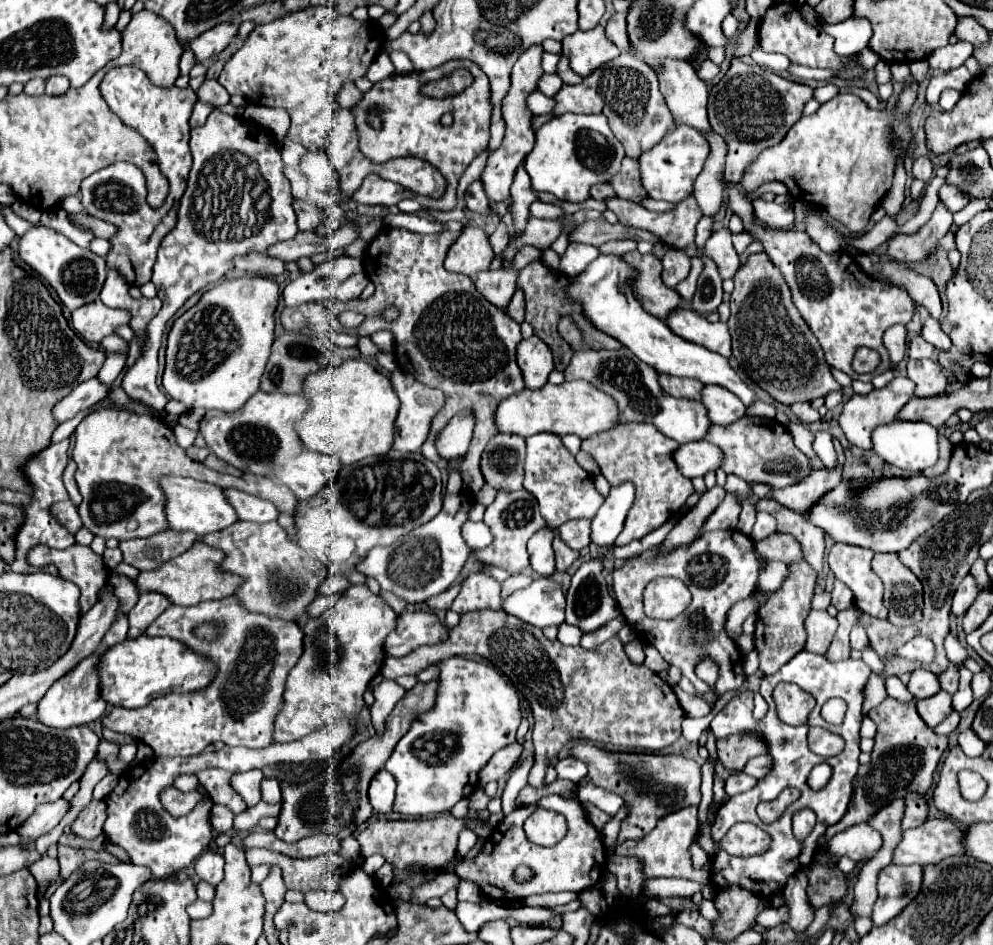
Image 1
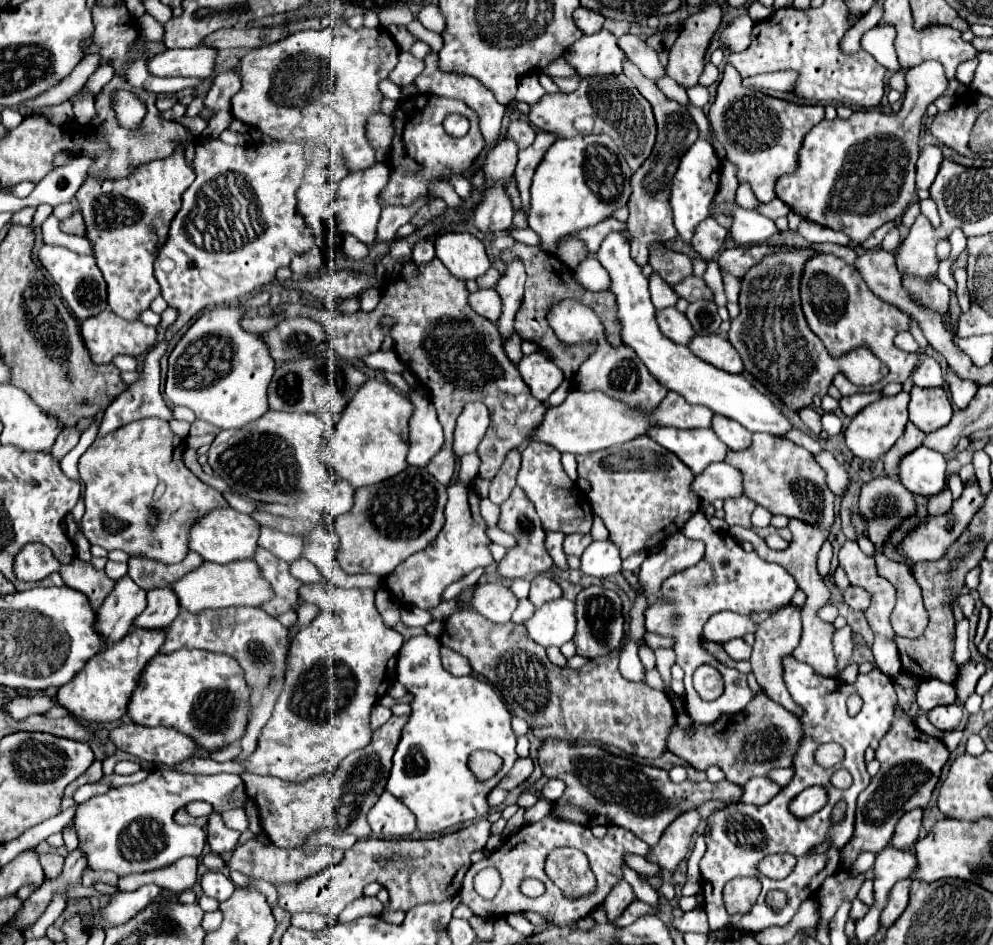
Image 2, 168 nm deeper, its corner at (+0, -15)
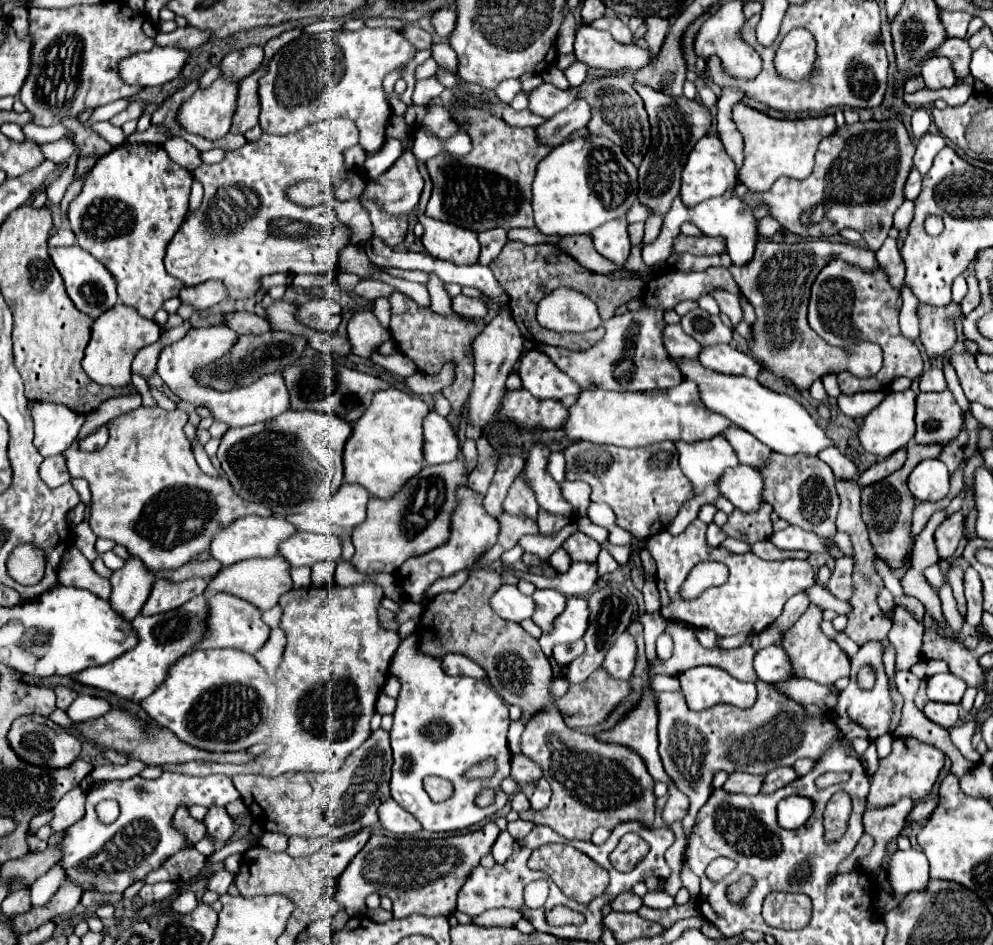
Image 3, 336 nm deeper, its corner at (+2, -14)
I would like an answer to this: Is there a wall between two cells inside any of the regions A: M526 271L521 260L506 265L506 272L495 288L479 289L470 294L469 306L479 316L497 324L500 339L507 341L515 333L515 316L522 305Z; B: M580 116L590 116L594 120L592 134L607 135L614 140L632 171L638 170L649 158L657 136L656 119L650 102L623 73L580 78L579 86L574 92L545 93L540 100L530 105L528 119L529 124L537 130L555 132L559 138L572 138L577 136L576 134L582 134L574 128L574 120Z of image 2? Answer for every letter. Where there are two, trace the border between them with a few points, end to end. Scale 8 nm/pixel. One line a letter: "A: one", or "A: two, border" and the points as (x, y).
A: two, border (494, 288), (501, 301), (501, 311), (496, 320), (497, 323)
B: one

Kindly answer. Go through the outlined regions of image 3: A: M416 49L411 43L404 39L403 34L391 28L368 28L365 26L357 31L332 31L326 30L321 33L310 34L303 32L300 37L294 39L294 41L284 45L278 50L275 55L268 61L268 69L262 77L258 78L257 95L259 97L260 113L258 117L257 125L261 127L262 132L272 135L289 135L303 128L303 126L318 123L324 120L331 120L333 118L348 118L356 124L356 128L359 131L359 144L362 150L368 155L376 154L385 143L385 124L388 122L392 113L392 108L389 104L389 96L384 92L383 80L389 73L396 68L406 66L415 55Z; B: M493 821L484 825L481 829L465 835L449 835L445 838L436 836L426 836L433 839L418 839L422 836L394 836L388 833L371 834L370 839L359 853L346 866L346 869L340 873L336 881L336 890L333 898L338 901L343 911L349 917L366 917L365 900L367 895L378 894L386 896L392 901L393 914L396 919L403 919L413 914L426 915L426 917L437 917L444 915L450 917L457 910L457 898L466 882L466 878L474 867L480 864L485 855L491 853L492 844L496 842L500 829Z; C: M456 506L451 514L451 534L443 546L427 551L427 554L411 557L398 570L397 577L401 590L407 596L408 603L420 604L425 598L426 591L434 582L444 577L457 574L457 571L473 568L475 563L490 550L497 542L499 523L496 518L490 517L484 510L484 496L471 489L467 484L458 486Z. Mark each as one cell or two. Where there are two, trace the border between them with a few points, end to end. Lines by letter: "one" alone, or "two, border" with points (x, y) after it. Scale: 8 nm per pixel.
A: one
B: one
C: one

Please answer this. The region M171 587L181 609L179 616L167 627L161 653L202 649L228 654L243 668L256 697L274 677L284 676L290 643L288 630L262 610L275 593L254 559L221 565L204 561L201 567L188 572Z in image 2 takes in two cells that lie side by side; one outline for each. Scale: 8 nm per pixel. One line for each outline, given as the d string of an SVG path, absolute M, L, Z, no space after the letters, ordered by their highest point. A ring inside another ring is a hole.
M254 559L221 565L204 561L201 567L188 572L171 584L171 587L178 597L181 609L190 613L229 606L251 606L260 609L275 596L270 581L262 576L260 566Z
M229 606L199 613L180 609L179 616L167 627L167 638L161 653L202 649L228 654L243 668L246 681L254 687L255 696L259 697L274 677L284 676L289 643L287 628L262 608Z

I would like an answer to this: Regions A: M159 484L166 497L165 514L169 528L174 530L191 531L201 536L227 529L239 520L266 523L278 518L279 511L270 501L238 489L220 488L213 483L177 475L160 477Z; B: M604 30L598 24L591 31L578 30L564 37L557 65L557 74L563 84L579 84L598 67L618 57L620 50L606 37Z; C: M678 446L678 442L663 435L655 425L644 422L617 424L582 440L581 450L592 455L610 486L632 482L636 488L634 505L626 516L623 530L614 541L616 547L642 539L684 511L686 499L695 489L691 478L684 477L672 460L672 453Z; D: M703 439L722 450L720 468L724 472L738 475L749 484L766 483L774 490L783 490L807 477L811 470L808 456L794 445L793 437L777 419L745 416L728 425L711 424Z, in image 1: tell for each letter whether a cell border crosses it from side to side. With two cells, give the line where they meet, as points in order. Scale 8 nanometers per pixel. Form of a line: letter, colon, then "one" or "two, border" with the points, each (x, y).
A: two, border (222, 488), (223, 496), (239, 519)
B: two, border (561, 56), (566, 58), (569, 66), (582, 78)
C: one
D: one

